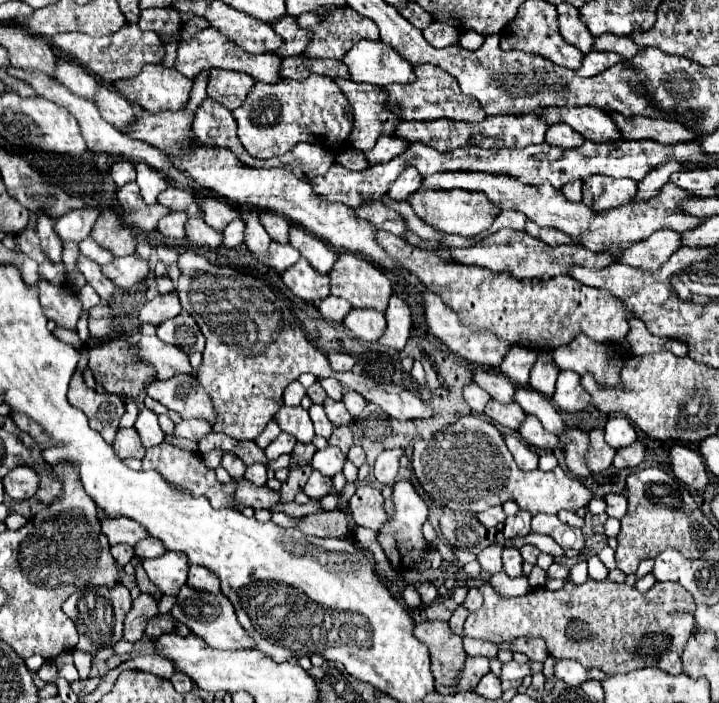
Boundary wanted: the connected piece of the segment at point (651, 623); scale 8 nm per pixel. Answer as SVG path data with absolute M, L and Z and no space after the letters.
M586 580L582 586L574 586L566 582L566 586L558 592L550 592L544 588L536 588L518 598L500 598L494 588L486 582L480 586L484 596L484 604L472 612L464 624L464 636L488 640L488 642L504 642L514 640L518 636L538 636L546 642L550 656L554 658L574 658L582 662L586 668L598 668L606 674L630 672L636 668L660 668L670 674L682 672L680 656L684 646L694 630L694 598L688 594L678 582L656 582L648 592L640 594L634 586L616 584L612 580Z

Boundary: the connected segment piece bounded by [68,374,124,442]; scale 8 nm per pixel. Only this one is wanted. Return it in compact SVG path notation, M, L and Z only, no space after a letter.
M74 374L68 390L68 400L74 408L82 410L88 416L92 430L96 430L106 442L114 440L120 418L124 414L124 404L120 396L114 396L108 392L98 394L86 388L82 374Z

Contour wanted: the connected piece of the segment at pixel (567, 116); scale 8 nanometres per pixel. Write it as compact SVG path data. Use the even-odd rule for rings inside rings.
M578 106L578 108L546 108L542 112L542 118L548 124L566 122L576 132L580 132L584 138L592 142L608 142L608 140L620 140L618 128L610 120L610 116L604 110L598 110L594 106Z

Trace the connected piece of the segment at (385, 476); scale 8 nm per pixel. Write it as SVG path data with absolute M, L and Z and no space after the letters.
M386 450L376 458L374 464L374 476L380 484L384 486L392 486L396 482L396 474L398 474L398 460L404 454L404 450Z

